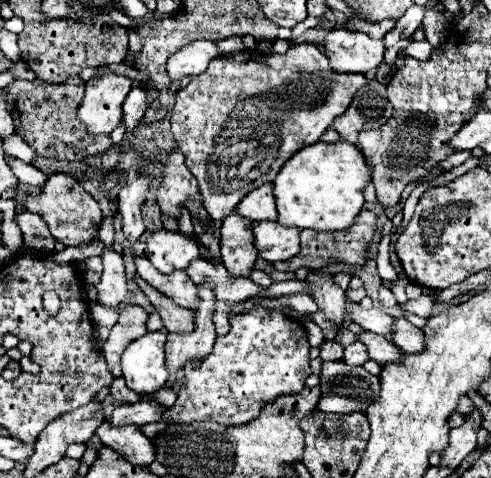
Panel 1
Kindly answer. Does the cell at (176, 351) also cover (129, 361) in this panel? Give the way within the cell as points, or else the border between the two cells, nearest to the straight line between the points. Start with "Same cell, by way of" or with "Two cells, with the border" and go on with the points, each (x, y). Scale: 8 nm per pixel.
Two cells, with the border (164, 388), (165, 384), (167, 384), (167, 382), (169, 381), (170, 376), (168, 366), (166, 365), (165, 352), (167, 333)

